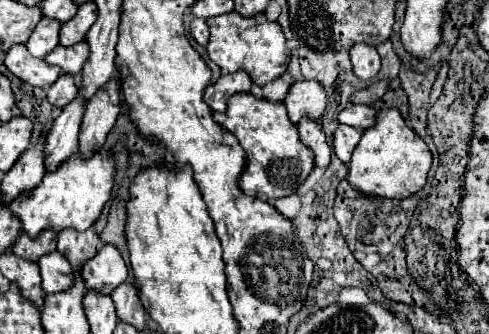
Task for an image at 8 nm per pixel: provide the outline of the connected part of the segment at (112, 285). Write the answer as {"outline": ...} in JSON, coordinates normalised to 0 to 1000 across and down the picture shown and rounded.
{"outline":[[[227,731],[211,737],[194,772],[174,784],[166,814],[170,814],[170,844],[178,850],[178,868],[202,874],[202,880],[227,880],[264,826],[243,749],[231,743]]]}

